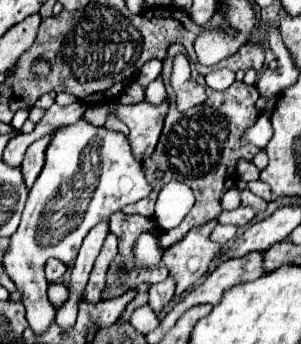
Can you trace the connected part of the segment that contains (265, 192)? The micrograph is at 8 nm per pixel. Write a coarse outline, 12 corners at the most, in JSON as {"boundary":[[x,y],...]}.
{"boundary":[[263,181],[249,183],[255,195],[265,199],[267,203],[273,201],[269,187]]}

